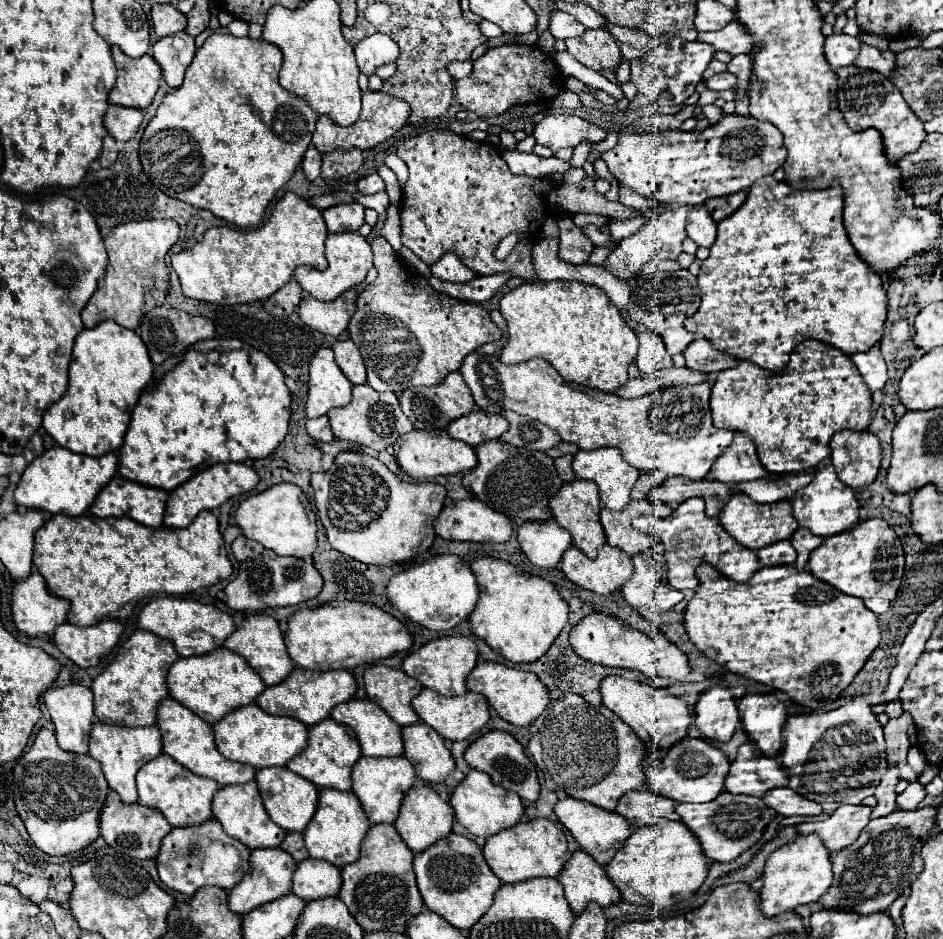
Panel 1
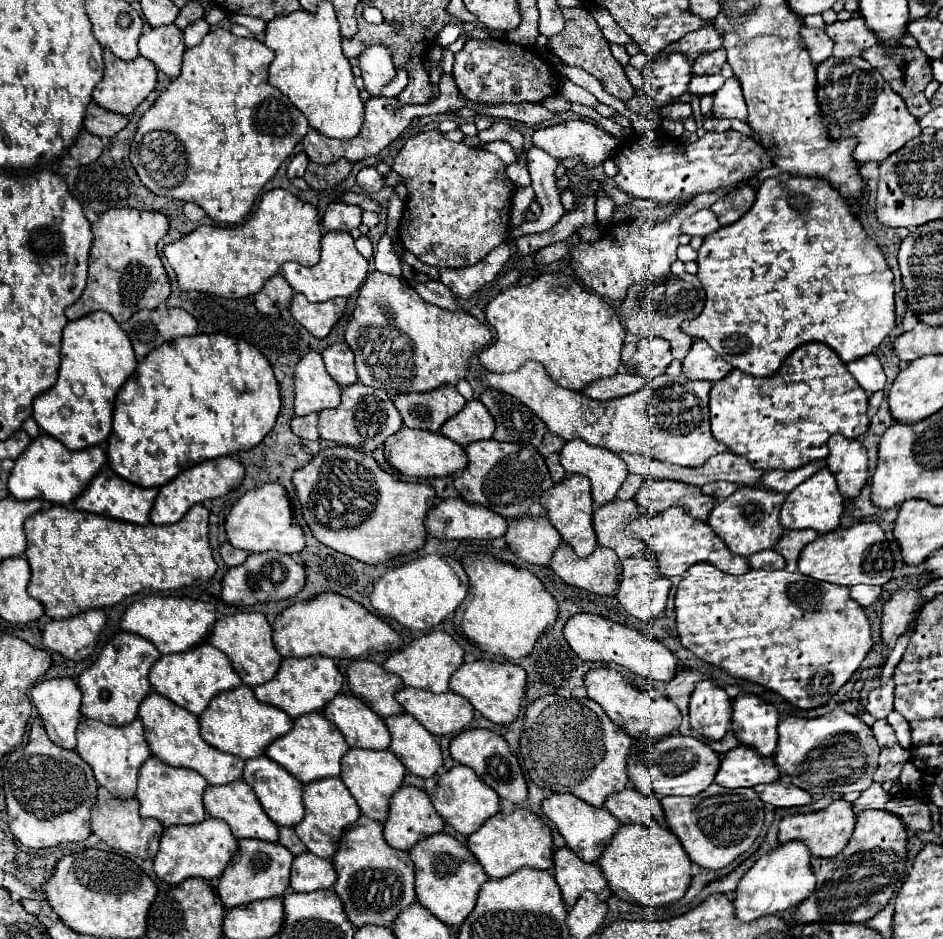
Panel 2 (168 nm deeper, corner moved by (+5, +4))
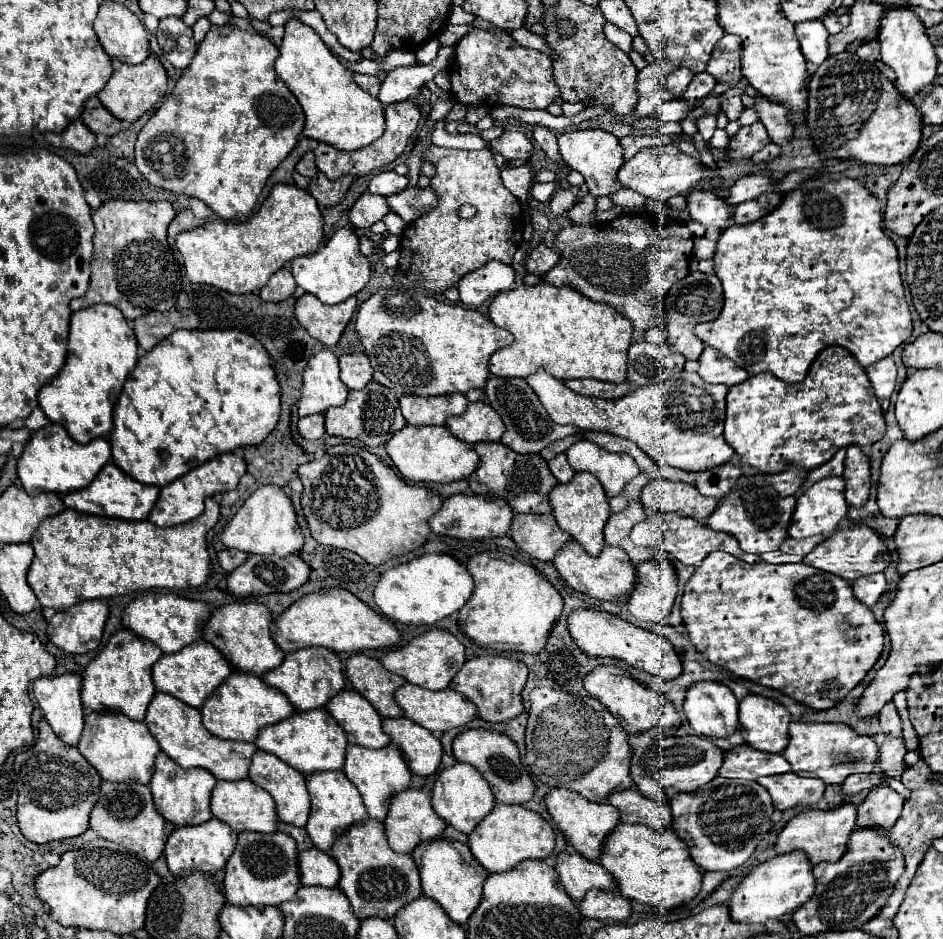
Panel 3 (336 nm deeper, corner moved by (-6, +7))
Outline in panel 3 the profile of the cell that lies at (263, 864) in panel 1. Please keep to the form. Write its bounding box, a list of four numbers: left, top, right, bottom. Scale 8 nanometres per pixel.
[224,832,300,906]

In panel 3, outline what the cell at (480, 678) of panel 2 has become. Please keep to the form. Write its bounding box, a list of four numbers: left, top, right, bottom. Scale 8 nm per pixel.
[450,656,528,722]

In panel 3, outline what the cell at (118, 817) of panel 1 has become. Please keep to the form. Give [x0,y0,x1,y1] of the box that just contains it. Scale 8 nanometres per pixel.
[90,782,174,862]

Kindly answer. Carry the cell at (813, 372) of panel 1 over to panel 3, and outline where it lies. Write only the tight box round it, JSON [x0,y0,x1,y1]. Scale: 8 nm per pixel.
[724,346,884,474]

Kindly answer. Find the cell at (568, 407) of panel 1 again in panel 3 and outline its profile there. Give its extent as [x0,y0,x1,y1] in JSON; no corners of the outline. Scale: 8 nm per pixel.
[526,370,734,472]

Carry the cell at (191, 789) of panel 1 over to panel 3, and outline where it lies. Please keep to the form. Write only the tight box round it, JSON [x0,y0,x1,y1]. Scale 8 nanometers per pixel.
[150,752,216,826]

